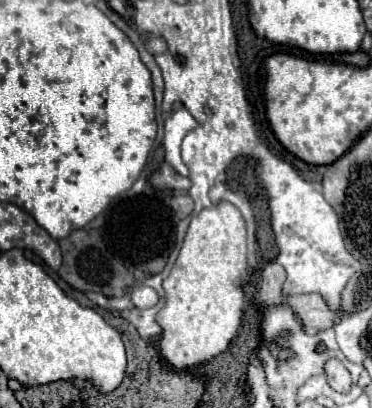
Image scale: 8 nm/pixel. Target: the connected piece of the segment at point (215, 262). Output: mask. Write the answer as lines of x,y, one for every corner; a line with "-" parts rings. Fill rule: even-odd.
229,202
201,210
191,218
177,262
163,280
165,304
157,312
157,324
163,330
159,352
167,364
175,370
185,370
209,362
227,350
241,324
245,284
247,244
241,212

